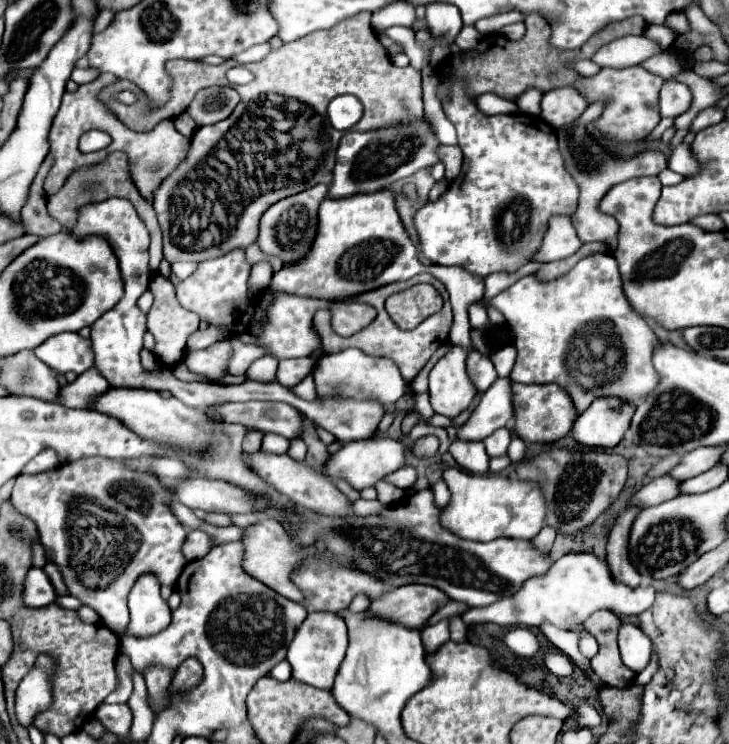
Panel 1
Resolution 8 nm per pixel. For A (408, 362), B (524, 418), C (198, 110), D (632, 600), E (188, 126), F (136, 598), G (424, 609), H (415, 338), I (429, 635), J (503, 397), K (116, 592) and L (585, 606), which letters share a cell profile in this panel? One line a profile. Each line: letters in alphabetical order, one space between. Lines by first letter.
A H
B
C
D L
E
F
G
I
J
K

